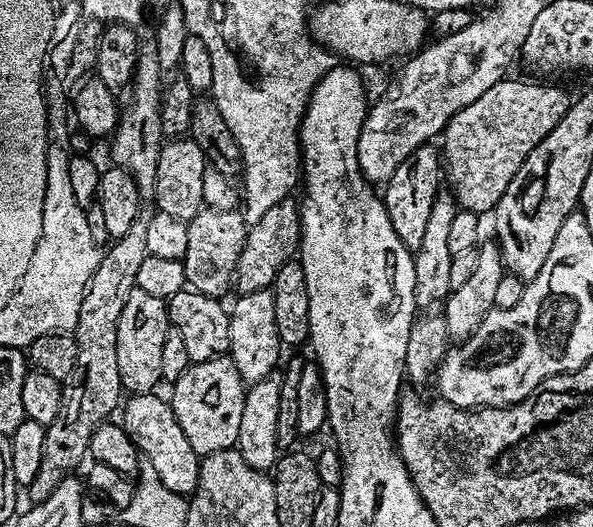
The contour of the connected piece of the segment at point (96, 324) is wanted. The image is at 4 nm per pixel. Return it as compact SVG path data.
M142 50L137 56L137 67L133 71L131 80L131 92L133 100L129 104L124 104L117 121L117 130L111 136L113 142L113 159L116 166L124 168L135 181L139 189L142 202L141 212L135 217L135 225L123 233L123 237L112 240L104 248L99 265L91 277L89 287L85 290L83 301L79 305L79 321L75 328L75 338L77 340L77 364L72 373L74 380L81 379L78 383L70 382L63 390L63 401L59 409L59 417L51 421L51 425L45 429L45 440L43 441L43 462L39 465L39 473L35 475L35 481L27 489L27 495L33 503L42 503L59 485L59 481L70 478L73 471L81 462L86 462L89 453L89 442L91 433L97 428L98 423L106 422L113 410L118 410L119 404L123 399L123 388L119 377L119 360L115 358L115 337L119 329L119 313L123 313L123 305L127 305L127 297L131 297L131 289L135 286L139 277L139 269L143 266L147 249L147 225L151 222L155 207L152 202L157 194L157 170L159 169L159 153L163 146L163 136L161 133L161 103L163 98L163 72L159 69L159 61L152 50Z

